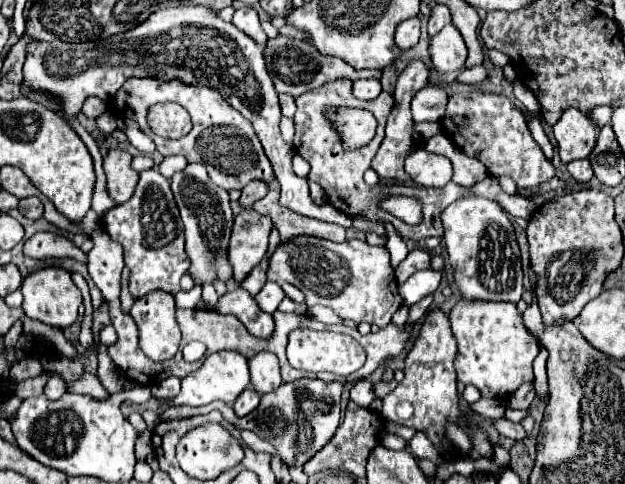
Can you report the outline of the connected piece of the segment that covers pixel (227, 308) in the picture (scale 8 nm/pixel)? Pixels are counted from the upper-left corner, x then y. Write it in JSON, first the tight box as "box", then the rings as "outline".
{"box":[215,286,275,340],"outline":[[[241,286],[237,290],[233,290],[233,292],[223,294],[219,298],[215,310],[219,314],[233,314],[233,316],[237,316],[245,324],[247,332],[251,336],[255,336],[255,338],[263,338],[263,340],[271,338],[271,334],[275,330],[273,316],[263,312],[257,306],[255,298]]]}

